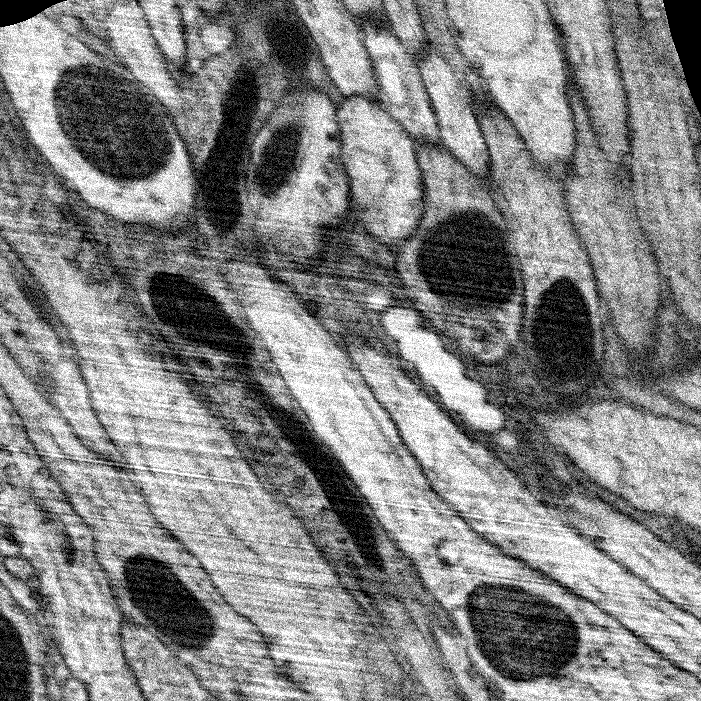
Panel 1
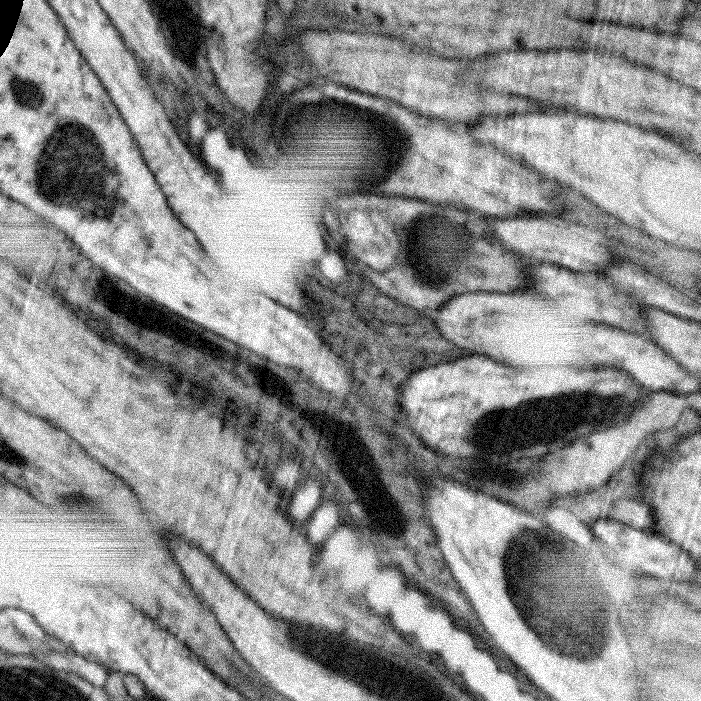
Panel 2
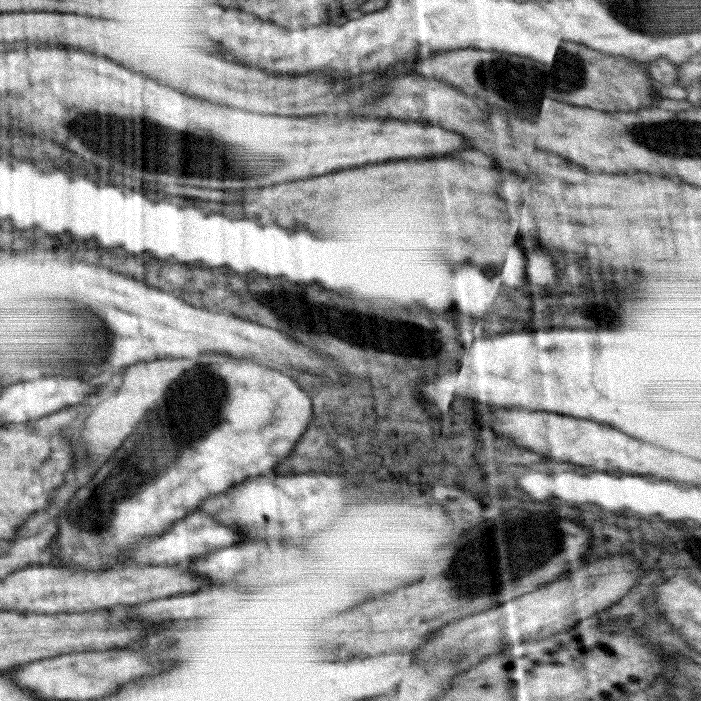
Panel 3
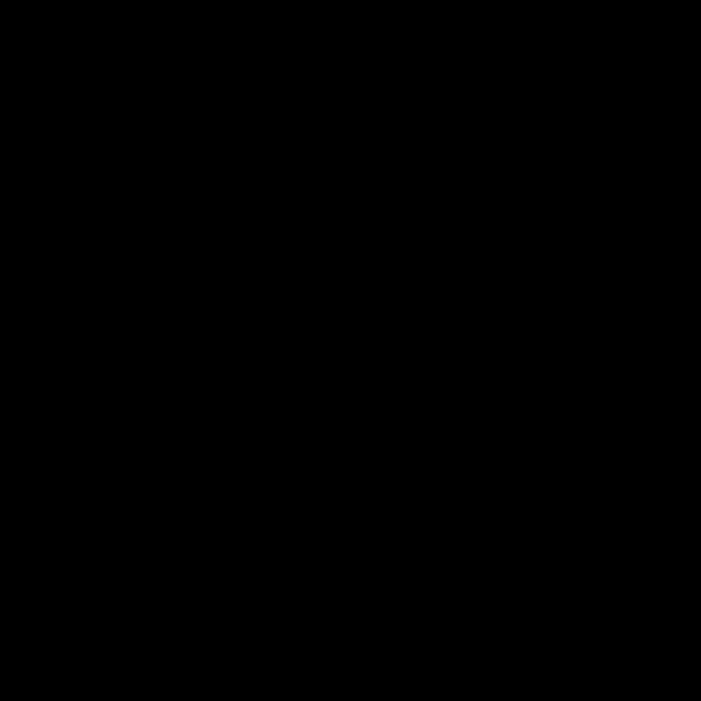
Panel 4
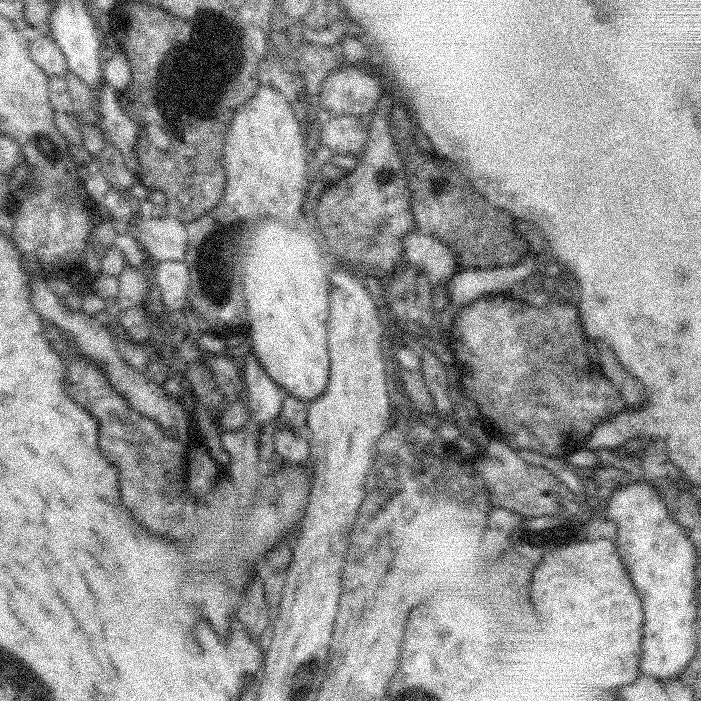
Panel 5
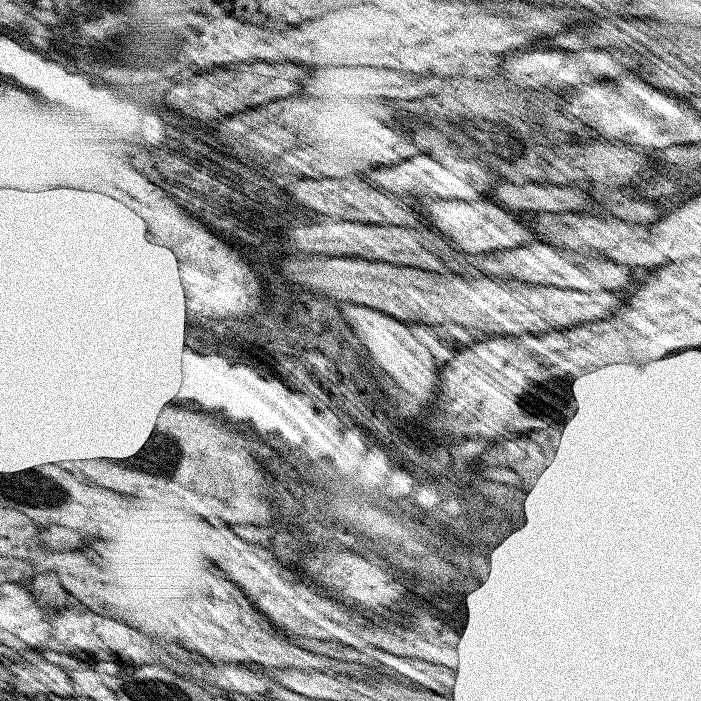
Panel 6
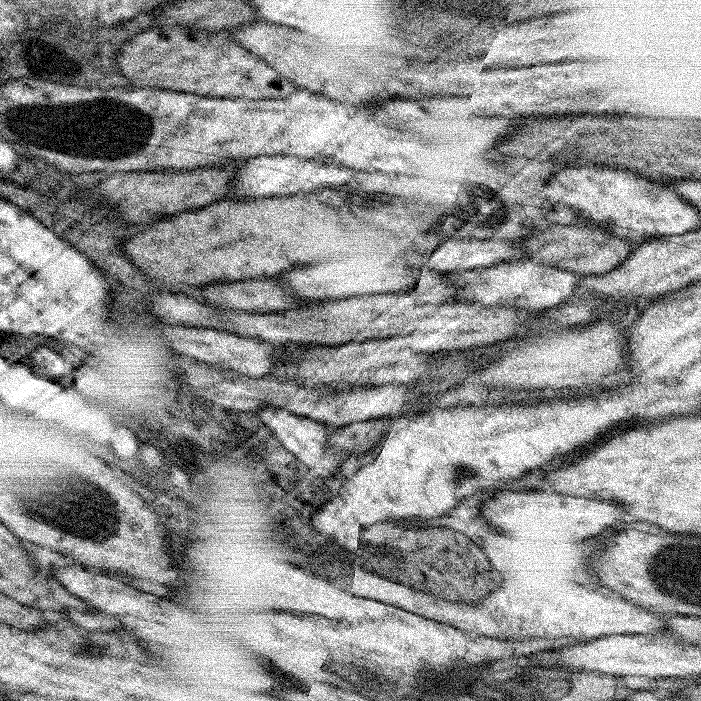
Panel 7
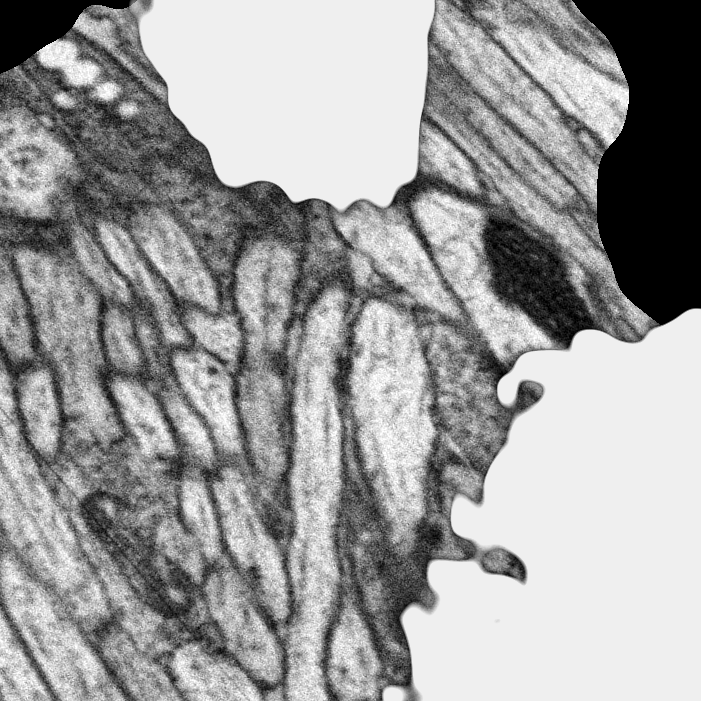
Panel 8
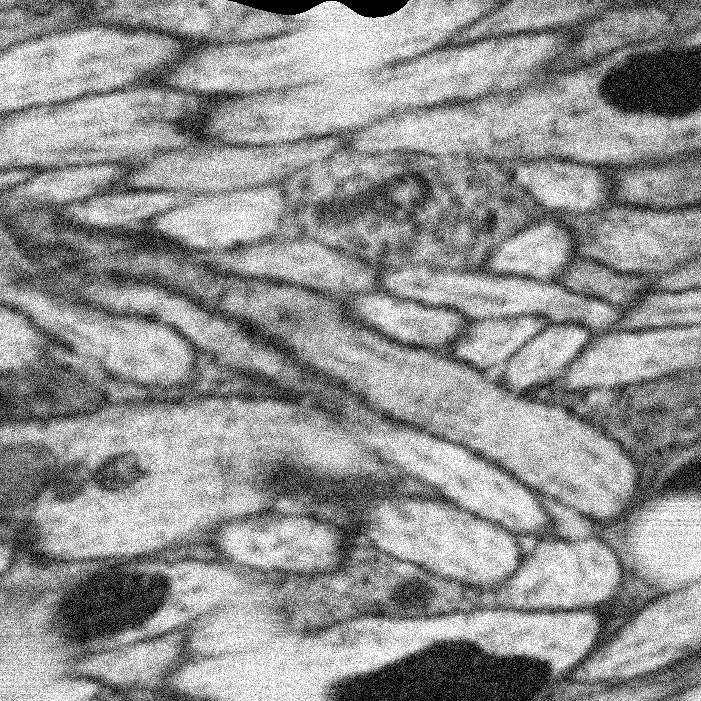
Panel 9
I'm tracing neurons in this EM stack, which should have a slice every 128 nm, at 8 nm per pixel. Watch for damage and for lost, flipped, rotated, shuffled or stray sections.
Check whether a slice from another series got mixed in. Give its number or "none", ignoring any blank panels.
5

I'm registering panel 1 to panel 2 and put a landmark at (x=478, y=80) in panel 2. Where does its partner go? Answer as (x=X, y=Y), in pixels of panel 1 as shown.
(x=614, y=223)

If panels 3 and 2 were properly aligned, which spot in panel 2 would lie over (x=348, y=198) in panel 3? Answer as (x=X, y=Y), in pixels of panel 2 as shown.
(x=240, y=537)

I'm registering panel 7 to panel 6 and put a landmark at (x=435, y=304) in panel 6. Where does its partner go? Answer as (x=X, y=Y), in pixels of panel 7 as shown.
(x=367, y=401)

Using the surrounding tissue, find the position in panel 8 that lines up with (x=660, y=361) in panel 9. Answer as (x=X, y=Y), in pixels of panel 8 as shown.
(x=155, y=193)

